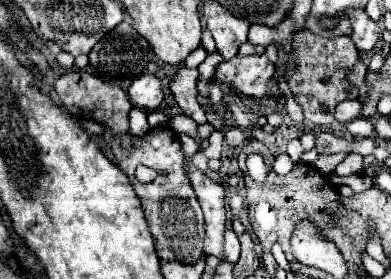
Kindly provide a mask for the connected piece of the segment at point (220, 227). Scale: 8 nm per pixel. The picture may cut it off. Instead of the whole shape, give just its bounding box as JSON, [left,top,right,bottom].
[179,134,227,260]

